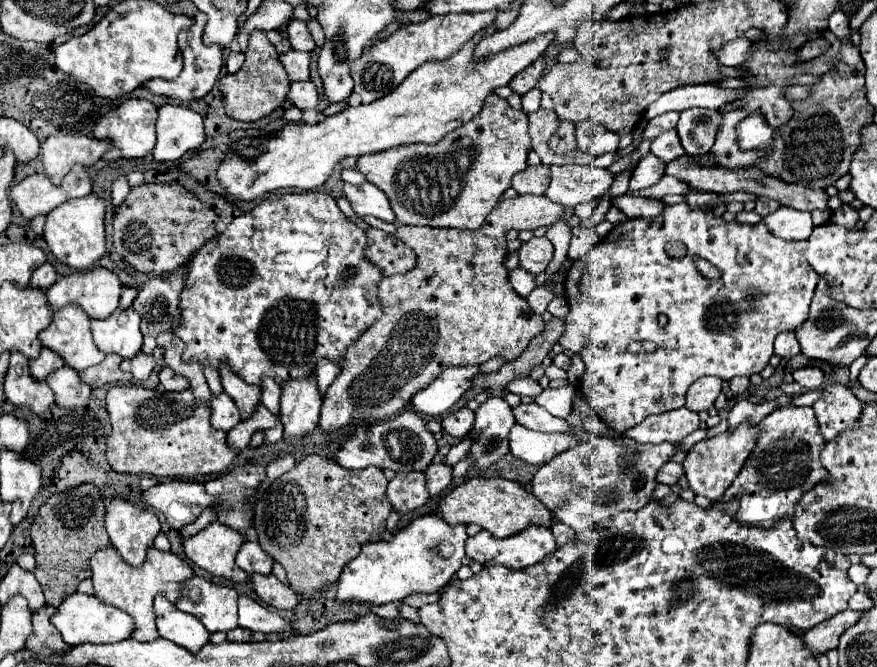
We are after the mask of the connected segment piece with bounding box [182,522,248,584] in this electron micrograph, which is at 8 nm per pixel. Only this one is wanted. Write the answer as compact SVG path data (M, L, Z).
M212 522L198 534L184 538L182 546L184 554L194 564L214 576L222 576L238 584L248 580L248 574L242 572L242 568L238 568L234 562L242 542L244 536L240 536L240 532L234 532L222 522Z

